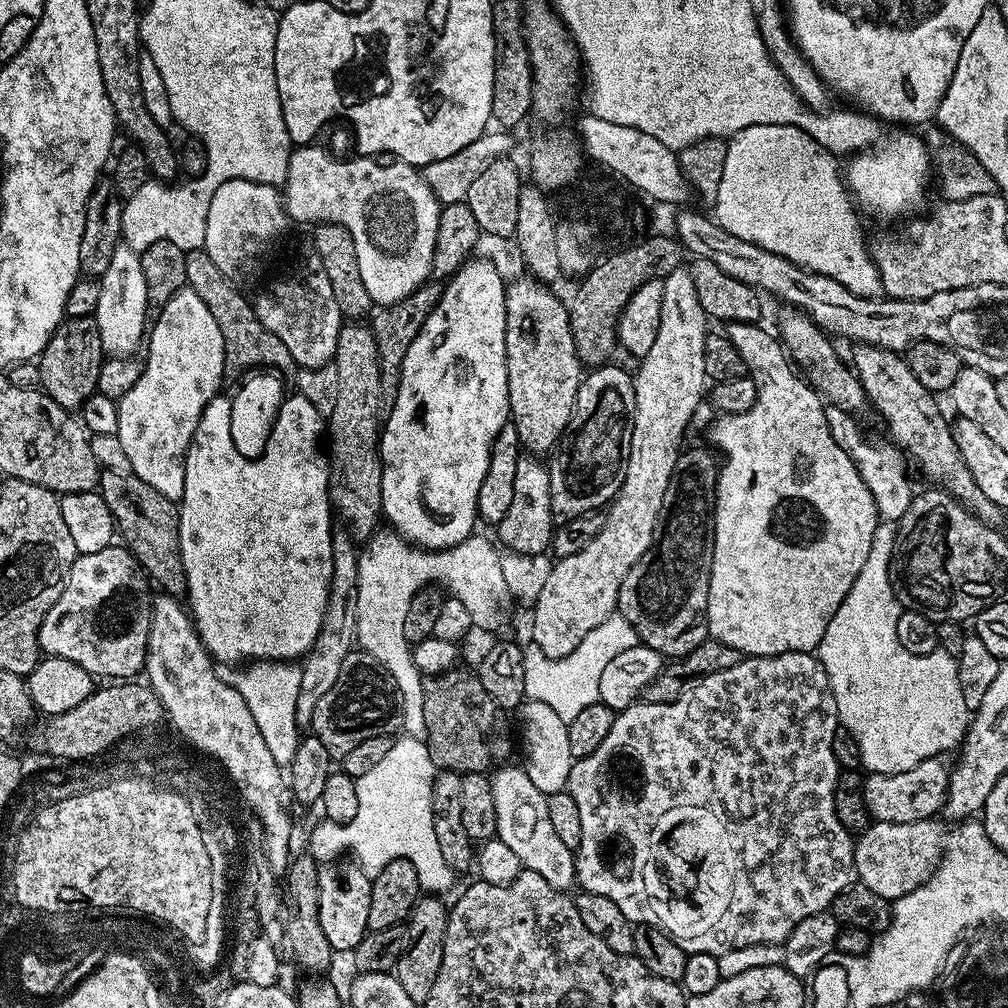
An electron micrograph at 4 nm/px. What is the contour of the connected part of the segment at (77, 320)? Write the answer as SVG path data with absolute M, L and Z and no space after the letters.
M92 316L72 317L61 320L54 330L50 342L40 352L40 388L58 406L69 410L79 410L97 392L99 372L106 357L102 350L102 340L98 338L98 326Z

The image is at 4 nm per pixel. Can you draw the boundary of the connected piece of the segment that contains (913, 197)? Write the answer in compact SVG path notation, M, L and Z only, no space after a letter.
M888 130L881 135L872 147L864 152L855 153L846 164L846 187L861 213L869 212L880 220L896 220L899 216L908 216L924 204L924 187L934 168L930 149L923 139L915 136L912 130Z

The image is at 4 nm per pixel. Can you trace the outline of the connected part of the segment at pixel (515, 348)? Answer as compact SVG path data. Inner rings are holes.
M523 274L507 285L506 306L506 374L508 375L508 414L518 430L521 449L532 454L551 453L559 444L572 417L574 402L582 379L582 365L570 330L569 305L552 293L553 289L531 274Z

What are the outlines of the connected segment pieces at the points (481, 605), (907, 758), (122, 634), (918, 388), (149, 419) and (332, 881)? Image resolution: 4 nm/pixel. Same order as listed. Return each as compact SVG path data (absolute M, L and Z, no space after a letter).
M377 530L359 549L355 643L369 652L396 683L405 736L422 741L428 739L426 718L422 714L426 703L422 673L410 651L410 642L404 637L410 602L429 586L439 586L466 606L473 629L498 627L504 620L504 600L509 599L509 594L506 577L502 574L502 552L493 544L486 537L473 534L453 548L425 550L409 544L397 532Z
M877 523L870 555L866 557L858 578L854 578L850 594L846 594L842 606L834 610L834 618L830 618L830 626L826 626L826 634L822 634L818 649L820 665L826 670L838 706L840 727L852 736L861 754L861 765L865 769L868 767L869 773L905 772L929 756L943 757L948 754L944 752L952 747L955 749L963 741L970 721L970 710L962 699L962 686L958 682L957 657L943 650L931 652L929 656L915 656L898 642L896 631L902 609L900 599L894 594L888 569L892 551L896 548L896 530L895 523Z
M123 546L98 550L98 554L77 555L74 566L70 566L70 574L58 602L54 602L54 606L50 606L50 614L42 618L41 653L78 662L78 666L82 666L82 670L86 670L94 678L112 676L108 678L124 682L139 677L144 671L152 617L152 600L148 596L148 588L150 589L149 581L140 565Z
M857 343L853 348L856 349L850 359L851 367L860 377L865 397L888 419L888 428L893 436L891 439L901 449L908 448L907 453L920 463L921 470L932 482L942 485L943 491L955 496L981 517L992 518L988 516L997 515L996 505L988 501L982 490L978 490L974 474L970 474L966 462L962 462L962 454L958 454L958 446L952 437L952 424L946 417L940 416L937 397L926 390L918 378L914 378L914 370L910 370L907 359L901 353L888 352L885 348L871 348L868 344Z
M187 286L173 294L173 296L171 296L159 309L159 312L160 317L157 318L156 325L154 325L154 320L154 323L150 328L150 335L146 340L148 361L143 361L138 382L134 382L134 386L130 386L130 390L126 390L126 394L116 405L116 409L118 410L118 430L116 431L116 437L118 438L118 442L122 442L122 450L126 454L126 458L130 458L130 466L132 467L134 475L138 478L142 478L142 482L154 486L154 490L158 490L158 494L166 494L166 498L179 502L184 496L184 483L186 482L186 474L184 473L184 455L192 441L194 430L202 418L204 407L206 407L209 401L221 391L220 379L225 379L226 376L224 371L224 343L222 342L222 330L218 330L218 322L214 322L214 314L210 314L206 302L202 302L202 298L198 298L198 294L194 294L191 288Z
M359 863L328 864L318 871L318 922L326 942L330 942L333 953L351 953L353 948L362 942L368 931L370 918L370 894L372 882L369 876L360 869Z

